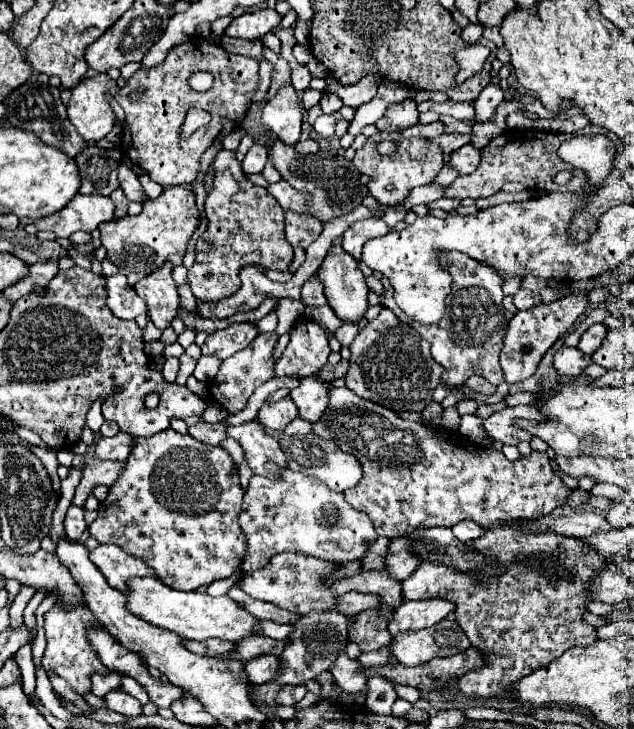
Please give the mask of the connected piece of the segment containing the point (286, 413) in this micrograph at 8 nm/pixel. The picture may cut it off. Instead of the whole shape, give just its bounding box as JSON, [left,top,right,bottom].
[258,396,298,432]

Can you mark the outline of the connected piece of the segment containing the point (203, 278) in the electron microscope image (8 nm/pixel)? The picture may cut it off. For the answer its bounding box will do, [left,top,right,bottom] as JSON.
[188,150,292,302]

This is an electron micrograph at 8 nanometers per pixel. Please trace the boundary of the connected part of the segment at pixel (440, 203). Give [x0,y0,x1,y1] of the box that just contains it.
[428,198,460,212]

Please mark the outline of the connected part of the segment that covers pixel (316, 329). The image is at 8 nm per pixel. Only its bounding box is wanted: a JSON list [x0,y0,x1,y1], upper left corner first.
[276,320,328,376]

